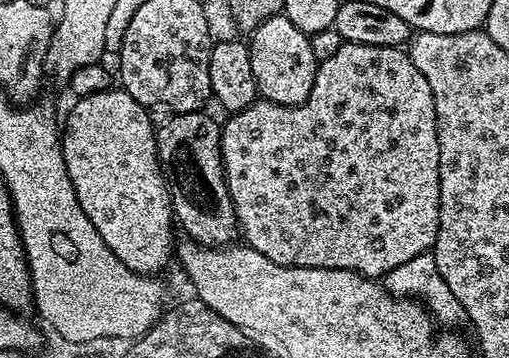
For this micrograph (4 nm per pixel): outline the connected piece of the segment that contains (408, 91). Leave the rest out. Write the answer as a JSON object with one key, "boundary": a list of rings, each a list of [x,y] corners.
{"boundary":[[[345,41],[329,59],[318,62],[313,91],[300,105],[282,105],[257,99],[239,113],[230,114],[222,122],[219,150],[223,156],[223,170],[235,208],[235,220],[242,240],[252,249],[261,251],[265,259],[285,267],[313,267],[353,271],[372,279],[386,278],[393,267],[409,263],[417,255],[434,250],[439,230],[439,128],[429,91],[429,79],[413,67],[413,59],[402,48],[369,47],[365,43]]]}

